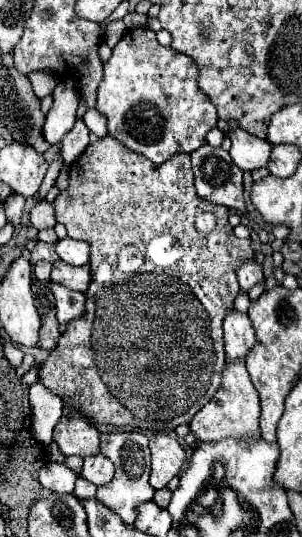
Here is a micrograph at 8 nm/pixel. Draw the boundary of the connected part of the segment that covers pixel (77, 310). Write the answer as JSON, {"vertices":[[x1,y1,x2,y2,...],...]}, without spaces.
{"vertices":[[52,284,52,292,56,298,56,308,58,308,58,322,66,326,66,322,72,322,84,314,86,308,86,296,74,290,66,290,60,284]]}

